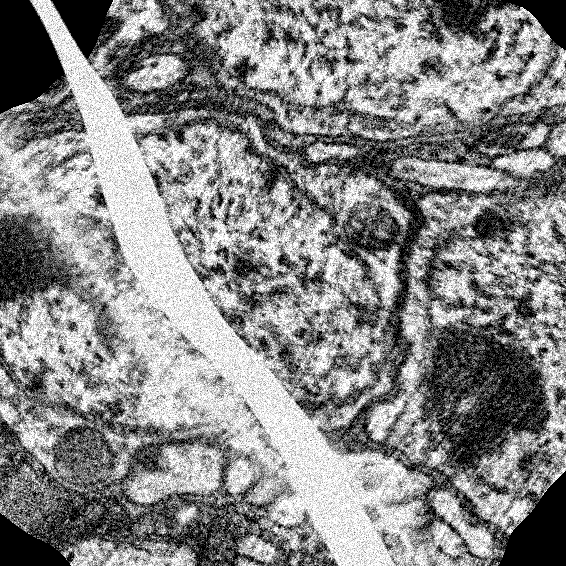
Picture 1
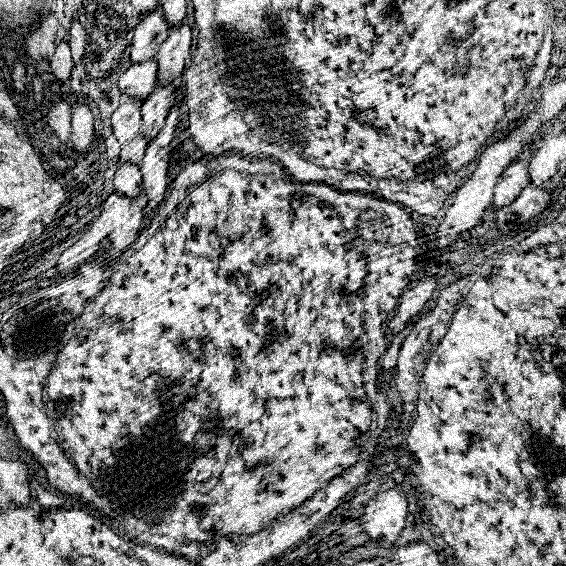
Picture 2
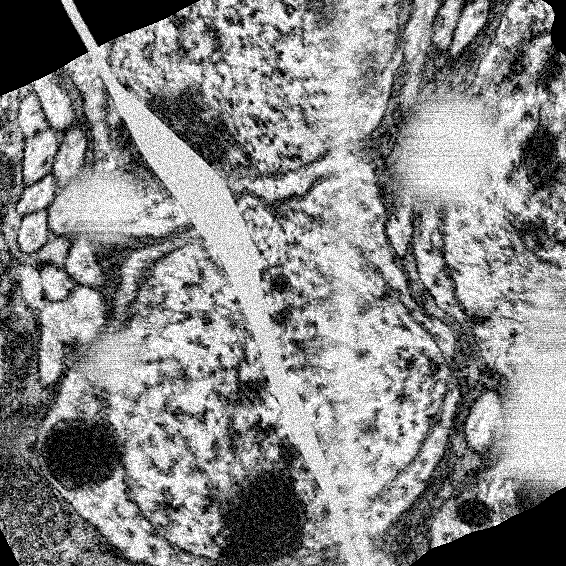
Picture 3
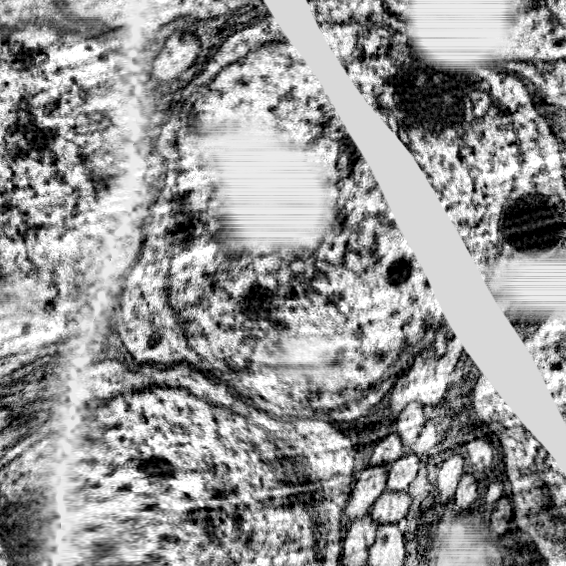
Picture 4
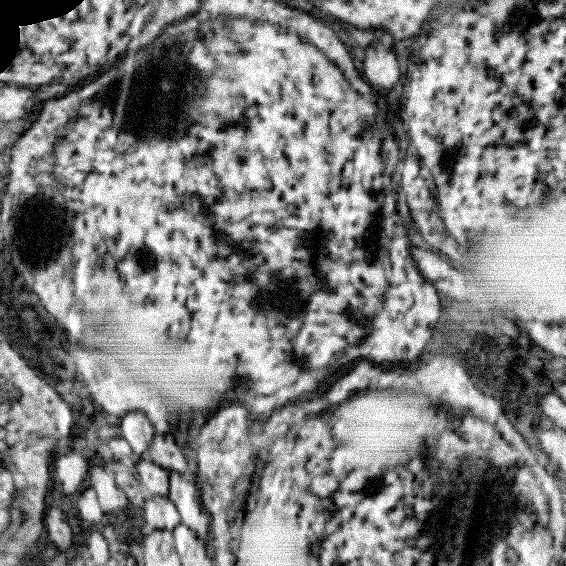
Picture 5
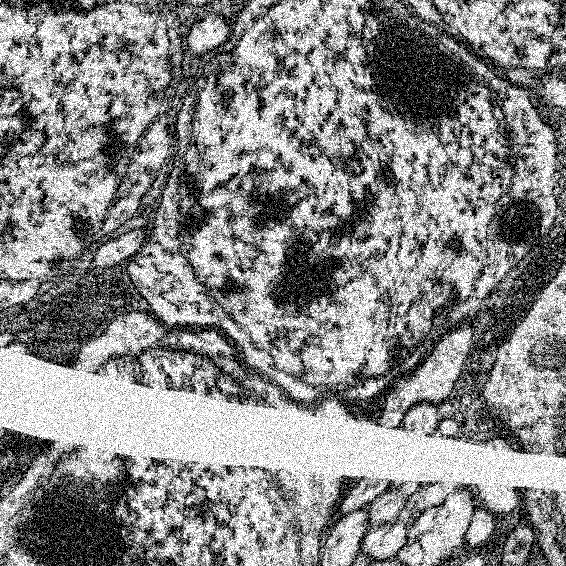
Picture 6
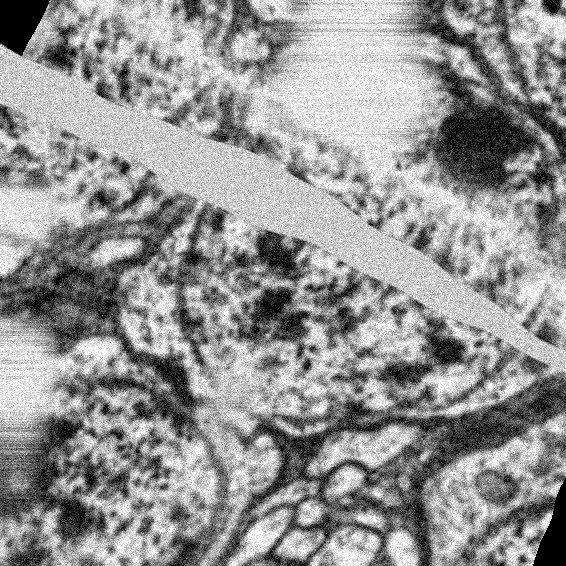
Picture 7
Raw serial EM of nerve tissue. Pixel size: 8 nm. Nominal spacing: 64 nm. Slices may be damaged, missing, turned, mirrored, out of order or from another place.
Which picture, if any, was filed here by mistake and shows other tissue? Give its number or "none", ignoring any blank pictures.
none

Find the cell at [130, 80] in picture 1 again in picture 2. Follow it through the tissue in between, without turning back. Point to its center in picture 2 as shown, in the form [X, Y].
[384, 515]

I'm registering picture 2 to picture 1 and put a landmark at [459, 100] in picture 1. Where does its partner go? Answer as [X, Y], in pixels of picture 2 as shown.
[514, 273]

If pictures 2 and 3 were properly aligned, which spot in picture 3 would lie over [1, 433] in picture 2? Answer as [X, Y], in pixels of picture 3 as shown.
[106, 557]

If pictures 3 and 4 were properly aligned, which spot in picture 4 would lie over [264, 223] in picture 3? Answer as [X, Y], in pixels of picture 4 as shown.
[250, 372]

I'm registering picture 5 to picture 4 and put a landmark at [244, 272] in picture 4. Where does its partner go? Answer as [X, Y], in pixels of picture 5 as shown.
[299, 276]

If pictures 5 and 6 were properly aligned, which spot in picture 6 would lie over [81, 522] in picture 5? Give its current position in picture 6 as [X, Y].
[495, 533]

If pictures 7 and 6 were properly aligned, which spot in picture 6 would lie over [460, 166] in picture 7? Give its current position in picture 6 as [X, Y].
[412, 100]

